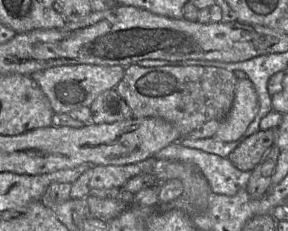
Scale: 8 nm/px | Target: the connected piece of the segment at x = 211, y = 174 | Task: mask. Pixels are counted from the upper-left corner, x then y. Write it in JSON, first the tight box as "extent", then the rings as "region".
{"extent":[153,141,251,196],"region":[[[179,141],[171,143],[153,155],[157,160],[167,159],[196,165],[206,177],[212,191],[232,196],[246,188],[251,173],[236,168],[228,158],[189,148]]]}

